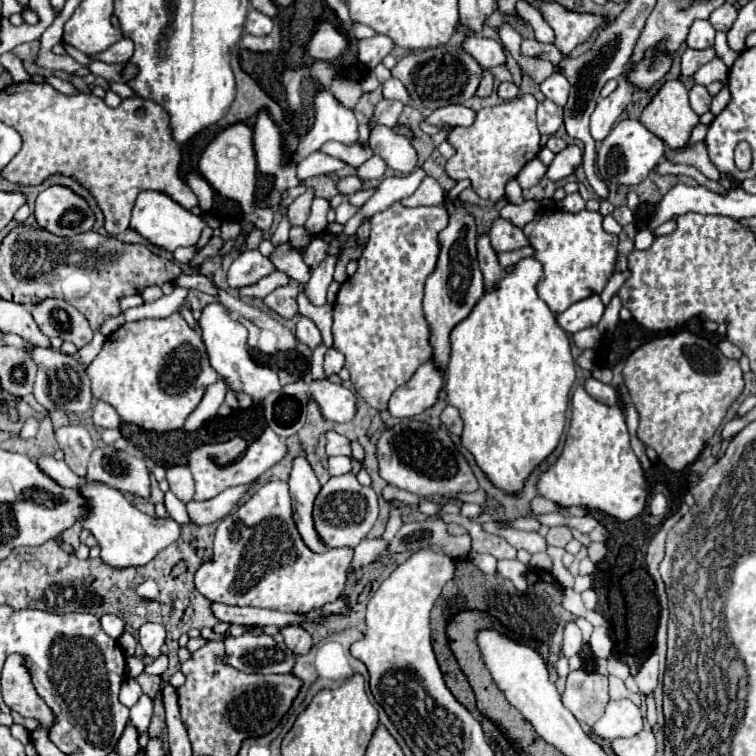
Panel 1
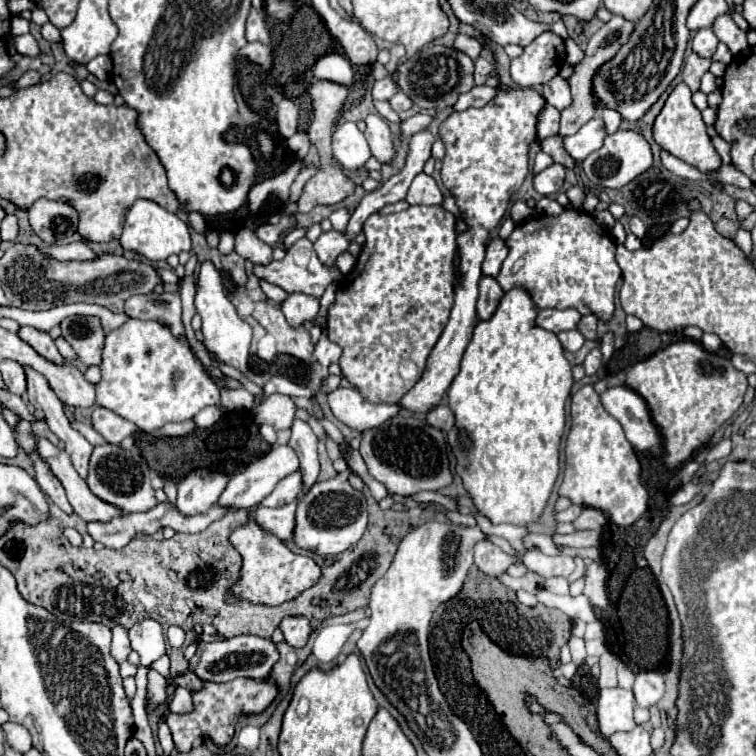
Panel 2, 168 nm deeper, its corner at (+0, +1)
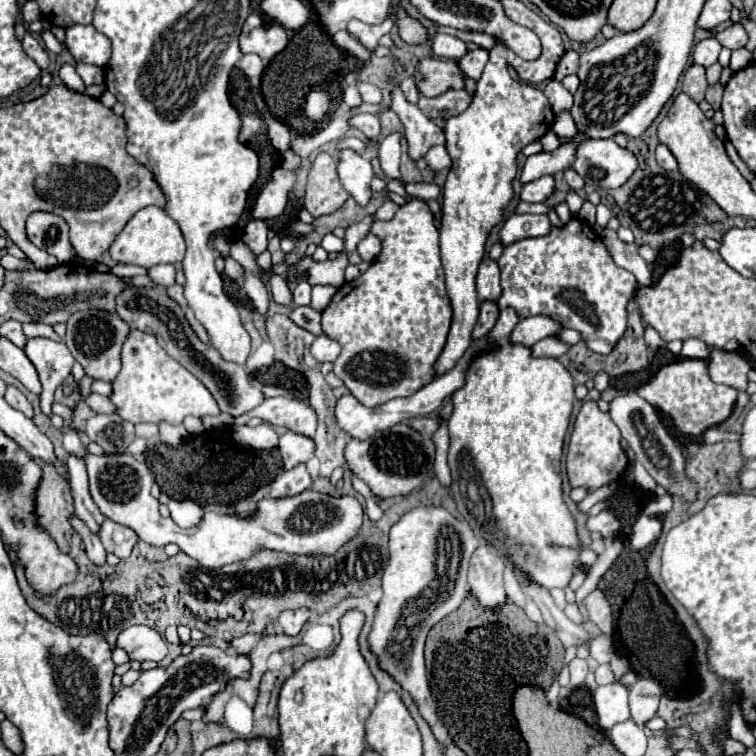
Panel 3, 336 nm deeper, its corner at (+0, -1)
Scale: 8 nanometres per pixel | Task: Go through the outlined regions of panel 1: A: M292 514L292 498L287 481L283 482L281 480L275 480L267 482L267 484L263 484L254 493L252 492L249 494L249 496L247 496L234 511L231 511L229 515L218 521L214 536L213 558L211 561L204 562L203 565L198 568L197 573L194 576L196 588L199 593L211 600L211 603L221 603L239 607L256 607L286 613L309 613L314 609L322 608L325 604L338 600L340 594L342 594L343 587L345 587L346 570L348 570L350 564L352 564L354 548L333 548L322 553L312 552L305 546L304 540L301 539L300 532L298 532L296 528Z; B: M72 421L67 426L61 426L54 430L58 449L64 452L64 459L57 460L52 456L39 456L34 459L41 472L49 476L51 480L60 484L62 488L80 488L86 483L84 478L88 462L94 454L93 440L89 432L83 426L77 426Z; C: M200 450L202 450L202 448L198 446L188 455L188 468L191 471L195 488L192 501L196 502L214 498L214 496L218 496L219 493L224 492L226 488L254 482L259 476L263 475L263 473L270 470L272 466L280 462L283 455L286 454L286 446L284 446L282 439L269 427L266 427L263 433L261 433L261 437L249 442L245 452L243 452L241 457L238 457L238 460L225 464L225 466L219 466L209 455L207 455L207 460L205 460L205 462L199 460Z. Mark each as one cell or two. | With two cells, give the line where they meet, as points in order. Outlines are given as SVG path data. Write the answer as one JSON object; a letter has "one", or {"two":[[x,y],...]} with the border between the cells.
{"A":"one","B":{"two":[[64,459],[66,465],[72,471],[83,477]]},"C":"one"}

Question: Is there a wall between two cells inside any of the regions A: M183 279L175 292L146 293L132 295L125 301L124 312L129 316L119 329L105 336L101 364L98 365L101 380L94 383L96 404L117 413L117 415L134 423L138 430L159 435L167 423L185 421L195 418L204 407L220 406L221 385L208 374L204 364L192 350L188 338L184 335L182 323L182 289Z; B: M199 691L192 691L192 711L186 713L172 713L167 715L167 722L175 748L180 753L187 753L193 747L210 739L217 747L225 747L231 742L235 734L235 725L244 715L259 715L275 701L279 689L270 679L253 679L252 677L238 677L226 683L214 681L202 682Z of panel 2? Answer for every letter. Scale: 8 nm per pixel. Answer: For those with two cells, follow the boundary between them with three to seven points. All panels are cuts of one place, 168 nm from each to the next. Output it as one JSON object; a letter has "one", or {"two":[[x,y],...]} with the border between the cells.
{"A":{"two":[[130,318],[157,320],[165,324],[175,335],[183,334]]},"B":"one"}

